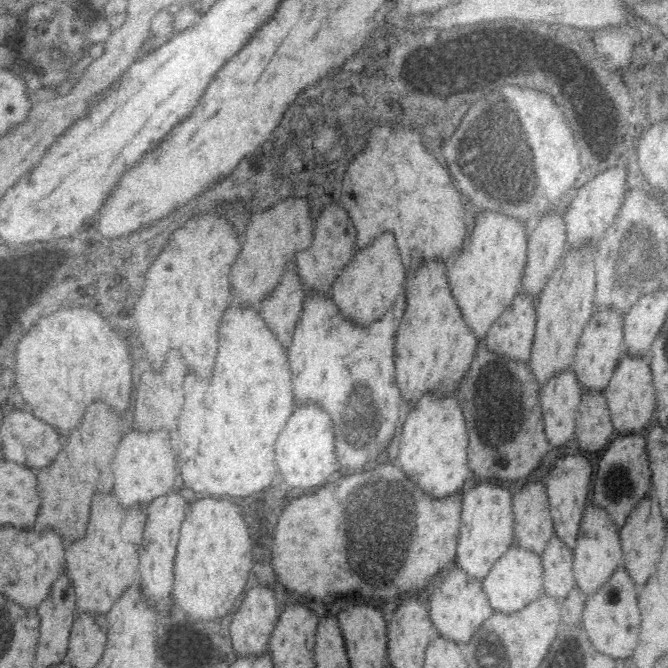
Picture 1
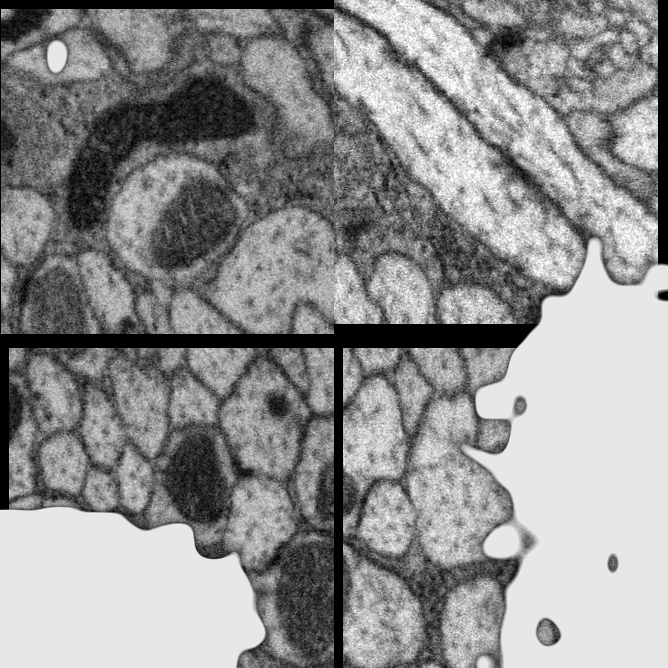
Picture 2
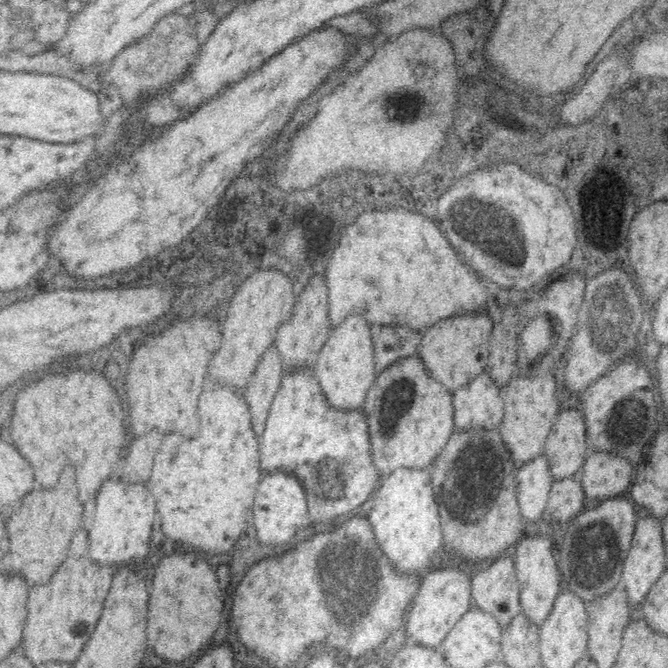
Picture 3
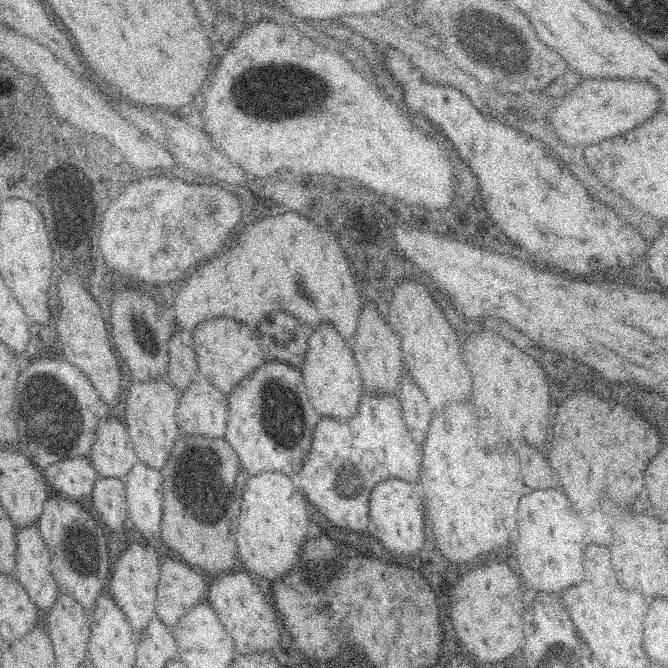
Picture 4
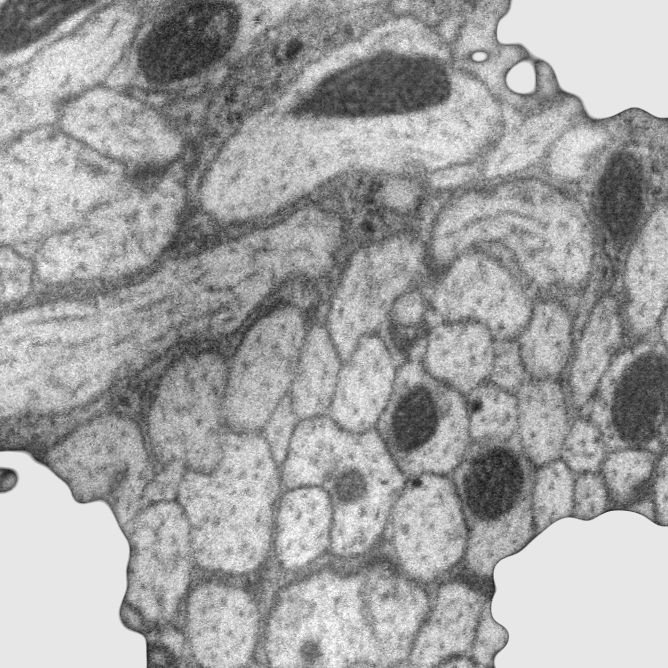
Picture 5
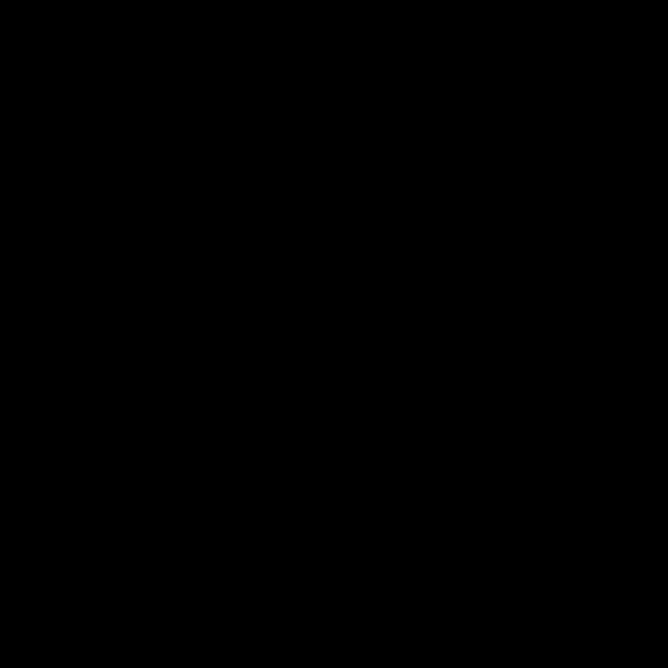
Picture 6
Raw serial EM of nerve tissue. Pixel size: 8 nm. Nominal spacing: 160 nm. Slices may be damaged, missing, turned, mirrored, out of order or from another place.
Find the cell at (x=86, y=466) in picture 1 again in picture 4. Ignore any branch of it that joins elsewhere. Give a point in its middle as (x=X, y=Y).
(x=641, y=563)

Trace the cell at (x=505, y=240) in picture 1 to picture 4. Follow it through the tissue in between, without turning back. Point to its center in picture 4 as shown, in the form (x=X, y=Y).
(x=226, y=351)

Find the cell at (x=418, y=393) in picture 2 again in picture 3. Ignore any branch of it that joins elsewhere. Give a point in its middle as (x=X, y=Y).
(x=268, y=377)

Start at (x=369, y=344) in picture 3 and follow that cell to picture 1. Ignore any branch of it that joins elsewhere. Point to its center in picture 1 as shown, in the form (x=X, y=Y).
(x=366, y=289)

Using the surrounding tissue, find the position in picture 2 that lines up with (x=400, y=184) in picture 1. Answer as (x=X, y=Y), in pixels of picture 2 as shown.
(x=289, y=233)

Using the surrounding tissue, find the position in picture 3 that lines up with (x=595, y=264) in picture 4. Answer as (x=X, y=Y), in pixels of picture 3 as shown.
(x=82, y=274)

